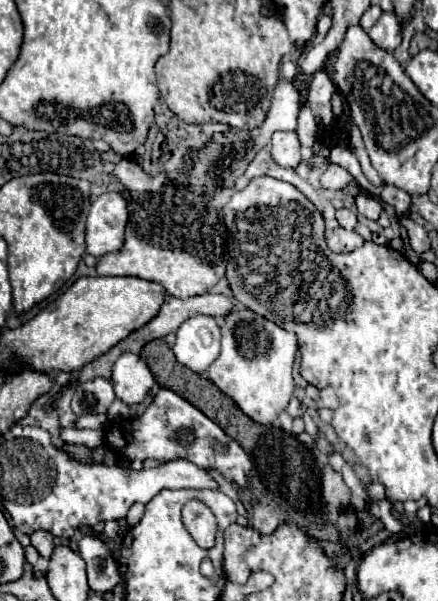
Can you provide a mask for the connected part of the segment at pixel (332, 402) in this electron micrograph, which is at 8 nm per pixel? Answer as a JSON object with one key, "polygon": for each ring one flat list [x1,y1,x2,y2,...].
{"polygon":[[322,388,320,390,320,396,316,400,316,406,318,408,330,408,330,410,336,410,338,408,338,396,332,388]]}

